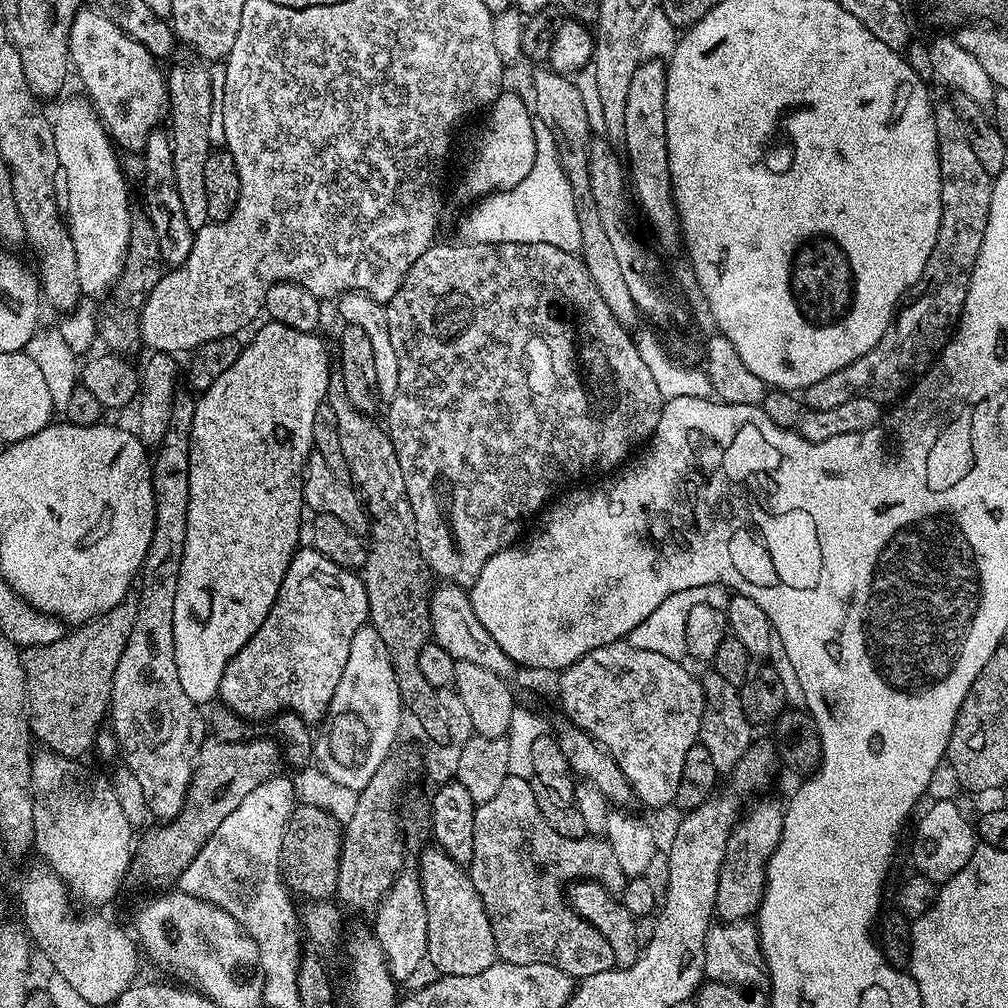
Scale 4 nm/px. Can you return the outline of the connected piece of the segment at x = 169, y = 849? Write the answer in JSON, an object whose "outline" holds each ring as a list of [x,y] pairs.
{"outline":[[[206,738],[202,742],[182,810],[178,810],[178,814],[171,820],[157,823],[157,828],[149,827],[144,841],[141,844],[139,841],[138,852],[144,855],[150,879],[164,884],[160,886],[171,885],[168,884],[171,880],[172,883],[179,881],[180,875],[194,862],[203,844],[226,817],[238,809],[246,794],[274,776],[276,763],[279,765],[282,760],[282,748],[275,739],[272,740],[257,738],[242,742],[222,742]]]}

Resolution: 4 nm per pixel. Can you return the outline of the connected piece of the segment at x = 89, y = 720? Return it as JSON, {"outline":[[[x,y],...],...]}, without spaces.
{"outline":[[[135,595],[125,596],[114,610],[96,616],[87,624],[65,631],[62,638],[50,642],[50,646],[34,646],[23,649],[24,681],[28,691],[28,710],[32,734],[41,745],[47,746],[60,756],[83,757],[83,752],[97,741],[101,731],[100,723],[105,723],[112,703],[112,683],[114,670],[118,670],[118,658],[130,642],[130,630],[134,630],[134,618],[138,618],[138,599]]]}

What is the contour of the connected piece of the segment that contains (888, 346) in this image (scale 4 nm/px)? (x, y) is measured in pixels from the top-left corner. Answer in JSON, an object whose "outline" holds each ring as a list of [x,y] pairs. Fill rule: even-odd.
{"outline":[[[948,102],[937,103],[936,129],[938,130],[938,146],[940,147],[940,189],[942,190],[942,218],[938,226],[938,238],[934,242],[934,250],[930,250],[930,258],[926,262],[926,270],[922,270],[922,278],[905,295],[903,307],[897,311],[891,326],[882,334],[878,346],[862,358],[850,362],[850,366],[842,366],[842,370],[834,370],[834,374],[826,374],[826,378],[814,382],[814,386],[803,389],[802,400],[814,411],[831,410],[854,398],[870,398],[881,406],[887,400],[896,402],[911,389],[912,385],[928,371],[936,362],[940,351],[948,344],[957,324],[960,323],[960,311],[966,302],[966,290],[970,286],[970,274],[974,270],[974,262],[980,253],[980,247],[986,234],[986,222],[990,218],[990,202],[992,201],[993,177],[982,170],[982,162],[970,150],[970,142],[966,138],[966,130],[962,130],[962,122],[958,114]]]}

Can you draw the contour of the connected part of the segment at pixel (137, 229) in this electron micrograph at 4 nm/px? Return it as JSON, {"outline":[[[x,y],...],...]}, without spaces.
{"outline":[[[133,215],[130,242],[124,255],[124,268],[120,272],[116,287],[110,293],[110,299],[107,301],[109,304],[101,310],[100,316],[98,312],[100,340],[107,345],[107,349],[118,354],[127,354],[126,352],[137,348],[140,339],[138,311],[143,306],[148,292],[154,290],[154,286],[158,286],[165,271],[166,265],[158,250],[158,234],[154,234],[154,226],[150,224],[146,215]]]}

